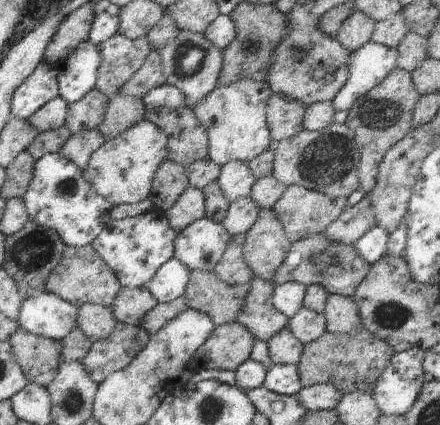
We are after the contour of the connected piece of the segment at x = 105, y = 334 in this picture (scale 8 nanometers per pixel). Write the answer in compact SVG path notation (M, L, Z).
M86 303L77 308L77 323L79 329L95 343L108 338L118 322L111 309Z

